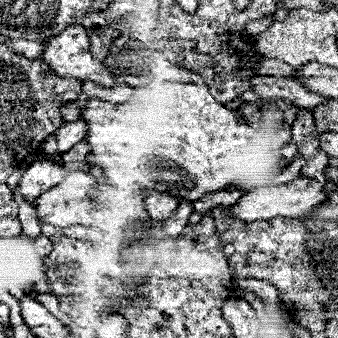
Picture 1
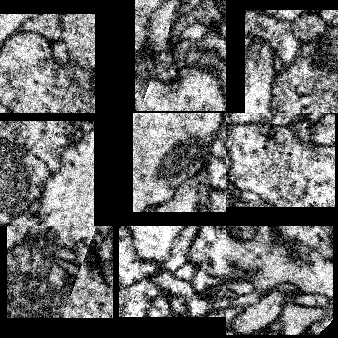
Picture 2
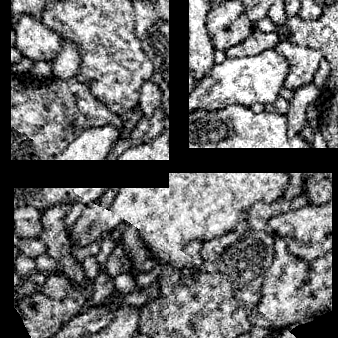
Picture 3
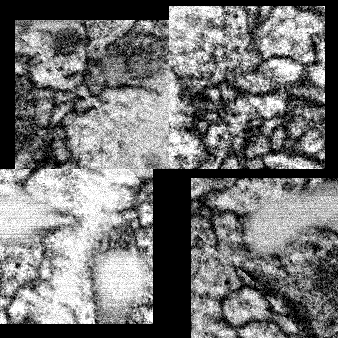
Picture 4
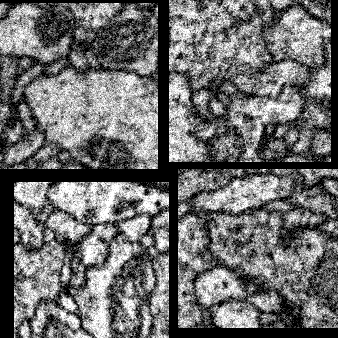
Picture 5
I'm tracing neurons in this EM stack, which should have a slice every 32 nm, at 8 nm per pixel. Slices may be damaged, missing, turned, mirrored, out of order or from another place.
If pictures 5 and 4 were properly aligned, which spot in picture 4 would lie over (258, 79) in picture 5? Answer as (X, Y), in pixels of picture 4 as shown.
(245, 74)

